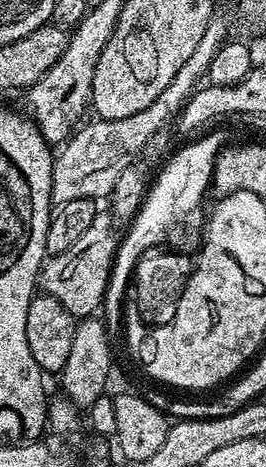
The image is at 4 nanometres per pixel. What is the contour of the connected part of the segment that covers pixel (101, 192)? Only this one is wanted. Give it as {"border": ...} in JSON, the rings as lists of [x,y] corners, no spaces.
{"border":[[[221,16],[211,18],[208,28],[204,28],[204,36],[200,36],[200,44],[196,44],[196,52],[192,52],[192,56],[188,56],[188,60],[184,64],[184,68],[180,68],[180,72],[176,72],[176,76],[172,76],[172,80],[168,84],[168,88],[164,88],[164,92],[160,92],[160,96],[156,100],[152,100],[152,104],[148,104],[148,108],[144,108],[144,112],[136,112],[136,116],[124,116],[124,120],[104,120],[98,118],[85,126],[79,125],[77,129],[71,133],[61,147],[62,151],[57,151],[54,167],[52,168],[52,192],[50,193],[50,201],[55,207],[60,207],[68,200],[76,200],[77,198],[91,197],[95,200],[105,199],[112,192],[112,188],[116,184],[120,172],[124,172],[124,168],[128,168],[135,161],[134,158],[138,152],[145,146],[146,141],[165,124],[166,121],[173,119],[177,115],[179,109],[186,104],[187,98],[194,93],[200,80],[206,78],[206,69],[208,64],[212,64],[212,56],[216,56],[216,52],[222,47],[226,34],[226,22]]]}

